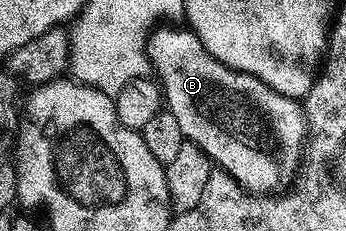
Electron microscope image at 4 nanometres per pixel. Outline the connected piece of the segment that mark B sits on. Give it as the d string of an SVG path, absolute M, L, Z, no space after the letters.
M175 26L155 30L149 36L149 58L152 60L158 82L164 93L166 109L178 120L185 140L198 145L223 174L234 177L245 190L254 193L272 193L283 179L291 180L297 174L305 149L306 128L302 107L297 100L286 97L258 77L247 75L219 63L202 45L192 30L175 31Z

